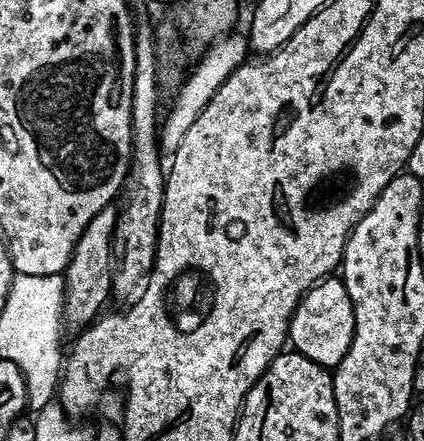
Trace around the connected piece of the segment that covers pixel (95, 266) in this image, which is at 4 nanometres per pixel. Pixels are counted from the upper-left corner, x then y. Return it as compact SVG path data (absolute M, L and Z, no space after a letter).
M111 204L100 208L92 220L88 220L88 228L80 236L76 248L72 252L70 262L66 265L66 295L62 305L62 321L67 331L81 332L103 313L106 301L112 298L114 280L114 229L118 223L117 205Z

